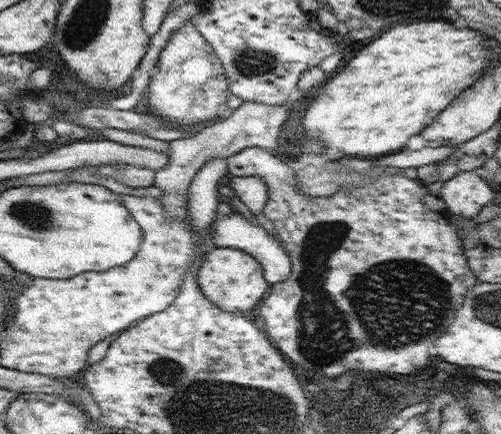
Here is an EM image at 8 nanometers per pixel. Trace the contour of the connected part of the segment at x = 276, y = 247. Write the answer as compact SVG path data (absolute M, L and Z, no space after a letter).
M234 211L226 217L222 217L220 221L214 223L214 244L216 247L234 247L240 251L246 251L248 255L252 255L264 269L264 279L271 285L286 281L288 276L292 274L292 262L285 247L282 243L275 240L263 227L259 224L250 222L244 215Z

